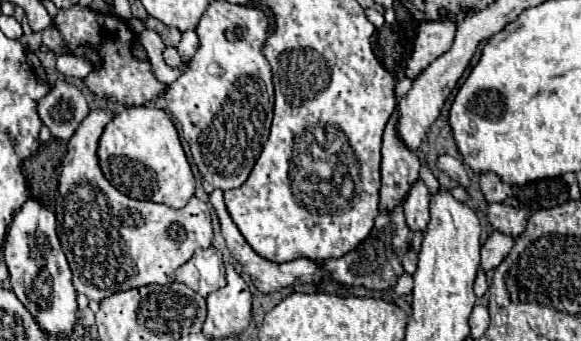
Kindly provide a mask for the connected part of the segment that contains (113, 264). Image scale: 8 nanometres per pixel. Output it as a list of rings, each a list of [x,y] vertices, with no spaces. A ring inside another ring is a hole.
[[[112,109],[90,111],[68,141],[58,185],[60,197],[54,207],[58,237],[72,269],[72,283],[76,291],[94,301],[134,287],[172,283],[174,271],[196,249],[208,249],[214,237],[210,209],[198,197],[192,197],[182,209],[172,209],[152,201],[130,199],[112,187],[98,165],[98,141],[112,117]]]

